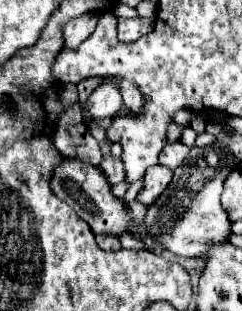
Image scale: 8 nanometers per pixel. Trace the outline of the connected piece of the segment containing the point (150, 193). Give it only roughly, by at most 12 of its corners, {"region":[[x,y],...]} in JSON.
{"region":[[150,166],[138,200],[146,206],[166,190],[172,170]]}

